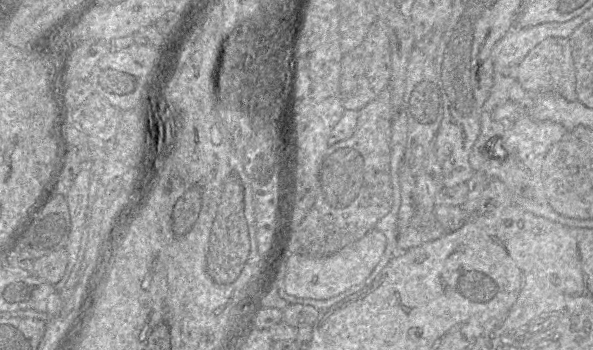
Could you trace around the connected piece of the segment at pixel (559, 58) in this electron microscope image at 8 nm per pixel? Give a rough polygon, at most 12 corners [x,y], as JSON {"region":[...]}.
{"region":[[548,37],[519,64],[528,92],[576,101],[569,39]]}

